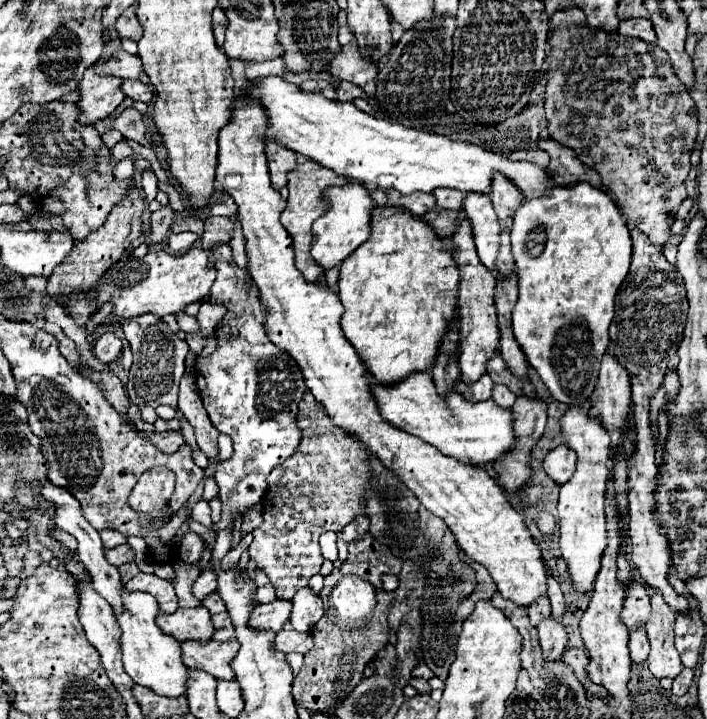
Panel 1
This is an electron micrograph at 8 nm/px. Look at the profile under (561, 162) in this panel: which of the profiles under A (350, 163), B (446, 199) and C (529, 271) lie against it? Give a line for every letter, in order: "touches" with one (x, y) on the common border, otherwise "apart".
A: touches (551, 176)
B: apart
C: touches (581, 183)

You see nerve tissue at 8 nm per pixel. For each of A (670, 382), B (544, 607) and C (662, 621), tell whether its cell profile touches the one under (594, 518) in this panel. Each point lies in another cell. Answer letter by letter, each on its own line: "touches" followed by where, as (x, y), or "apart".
A: apart
B: apart
C: apart

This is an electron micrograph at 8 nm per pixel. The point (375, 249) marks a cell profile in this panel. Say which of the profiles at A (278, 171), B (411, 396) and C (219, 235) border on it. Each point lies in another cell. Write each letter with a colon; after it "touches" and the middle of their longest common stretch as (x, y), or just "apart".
A: apart
B: touches (398, 380)
C: apart

